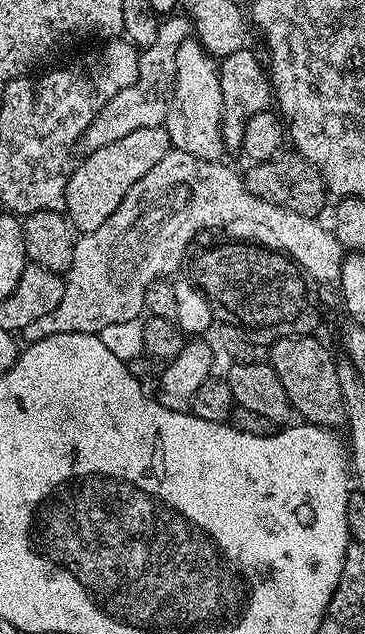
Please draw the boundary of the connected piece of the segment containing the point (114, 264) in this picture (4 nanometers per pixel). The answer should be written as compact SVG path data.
M170 149L163 161L159 161L159 165L155 165L155 169L147 173L147 177L139 177L139 181L131 185L119 209L115 209L115 213L111 213L111 217L107 217L107 221L103 221L99 229L78 234L75 257L71 257L71 265L64 276L63 301L59 301L59 305L55 305L55 309L51 309L47 317L39 317L39 321L31 321L31 325L25 327L24 342L31 344L55 333L96 335L107 329L107 325L138 318L142 314L140 311L146 310L145 294L149 286L156 279L172 276L172 271L179 270L185 254L186 259L190 254L189 246L192 245L193 238L200 231L211 231L215 227L230 231L234 240L256 243L258 247L269 247L289 256L314 284L321 283L324 279L340 280L343 248L336 234L320 223L320 218L291 213L291 209L283 209L271 201L255 197L255 193L247 189L244 178L223 164L221 161L207 161L191 157L191 153Z

